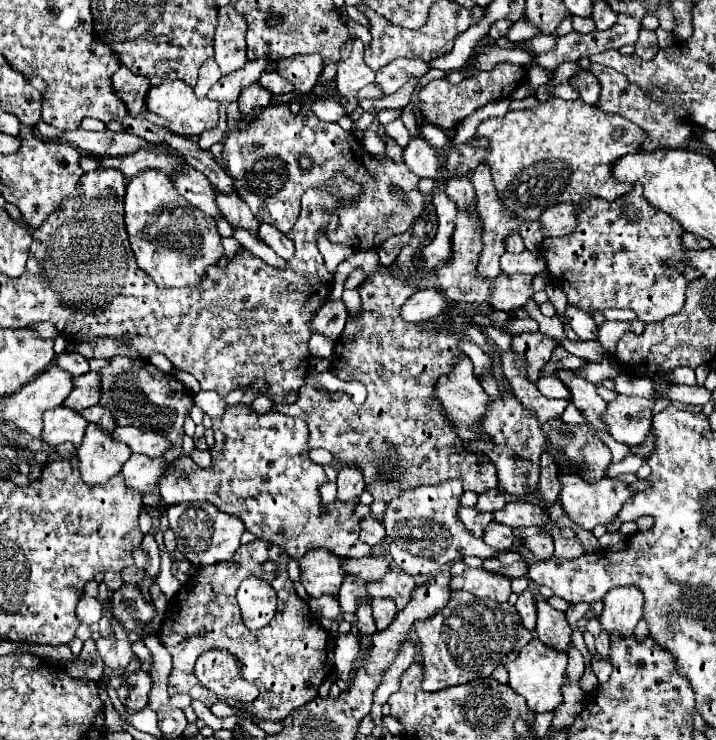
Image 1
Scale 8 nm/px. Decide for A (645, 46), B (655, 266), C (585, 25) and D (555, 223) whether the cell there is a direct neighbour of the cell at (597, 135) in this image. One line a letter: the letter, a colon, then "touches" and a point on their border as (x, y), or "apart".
A: apart
B: touches (605, 199)
C: apart
D: touches (555, 204)

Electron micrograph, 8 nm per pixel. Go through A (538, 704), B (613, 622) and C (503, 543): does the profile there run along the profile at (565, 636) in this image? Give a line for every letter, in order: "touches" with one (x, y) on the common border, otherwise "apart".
A: touches (549, 647)
B: apart
C: apart

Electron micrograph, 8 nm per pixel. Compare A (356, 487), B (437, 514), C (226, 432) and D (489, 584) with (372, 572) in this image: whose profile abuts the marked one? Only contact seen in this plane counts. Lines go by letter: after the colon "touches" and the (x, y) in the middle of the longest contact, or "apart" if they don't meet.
A: apart
B: touches (391, 561)
C: touches (359, 557)
D: apart

